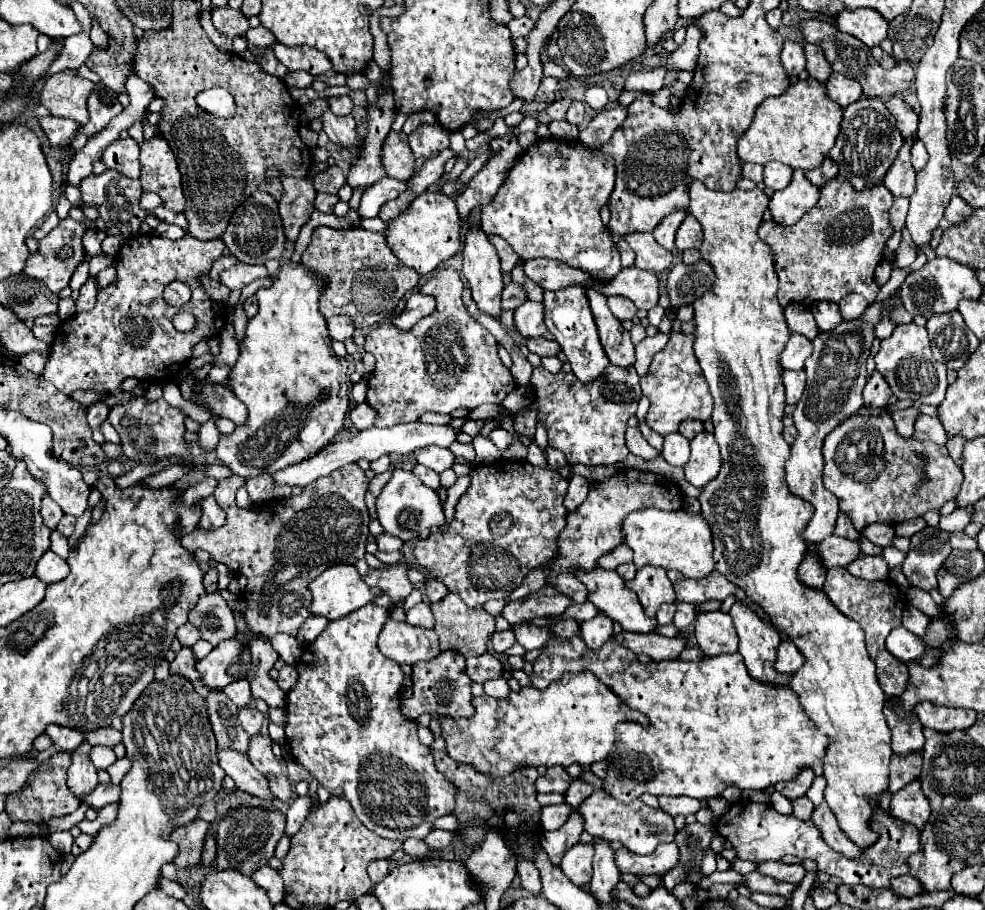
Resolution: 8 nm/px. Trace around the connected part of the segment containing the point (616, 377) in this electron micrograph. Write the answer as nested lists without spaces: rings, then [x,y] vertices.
[[[610,365],[604,375],[588,385],[580,383],[572,373],[548,373],[546,369],[538,367],[532,373],[530,385],[538,397],[540,413],[538,421],[544,423],[548,431],[548,445],[560,449],[568,463],[584,463],[584,465],[612,465],[624,461],[630,453],[624,443],[626,421],[630,415],[636,413],[640,393],[640,377],[630,369],[622,369]]]

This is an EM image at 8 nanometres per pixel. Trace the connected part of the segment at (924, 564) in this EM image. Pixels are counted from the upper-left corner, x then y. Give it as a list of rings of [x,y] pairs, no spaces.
[[[926,527],[924,531],[910,537],[912,545],[902,571],[910,585],[930,591],[936,587],[936,573],[944,559],[952,553],[950,533],[936,527]]]

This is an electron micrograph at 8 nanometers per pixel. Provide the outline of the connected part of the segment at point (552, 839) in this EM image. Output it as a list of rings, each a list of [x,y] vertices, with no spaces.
[[[572,809],[570,815],[568,815],[568,821],[566,821],[560,829],[542,835],[540,843],[542,843],[544,851],[548,853],[548,857],[550,857],[550,861],[552,861],[554,865],[558,865],[558,863],[562,861],[564,853],[566,853],[572,845],[578,843],[582,831],[584,831],[582,815],[578,815],[578,811]]]

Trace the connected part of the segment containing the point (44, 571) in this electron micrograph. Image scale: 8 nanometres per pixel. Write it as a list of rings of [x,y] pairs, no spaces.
[[[46,551],[42,555],[42,559],[38,561],[38,565],[36,565],[36,577],[40,581],[44,581],[46,585],[62,581],[68,575],[68,571],[70,571],[68,563],[52,551]]]

